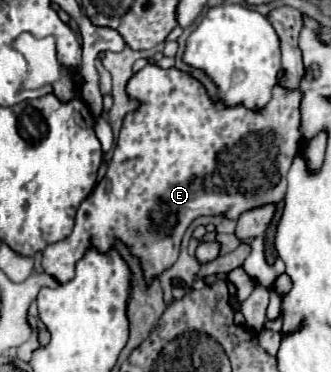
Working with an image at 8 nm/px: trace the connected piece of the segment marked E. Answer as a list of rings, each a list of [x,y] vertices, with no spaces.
[[[147,64],[131,78],[129,96],[141,100],[141,108],[125,116],[105,178],[93,194],[81,202],[71,236],[57,244],[49,244],[43,250],[41,266],[59,282],[69,282],[73,278],[75,262],[89,246],[107,252],[115,240],[123,240],[131,252],[141,258],[145,278],[151,280],[177,260],[181,238],[195,218],[223,214],[237,220],[241,212],[269,202],[277,204],[285,196],[287,170],[291,168],[301,142],[299,90],[285,96],[277,84],[277,88],[273,88],[271,102],[261,112],[225,108],[221,102],[211,102],[205,88],[189,74],[175,68],[161,70],[157,64]]]

